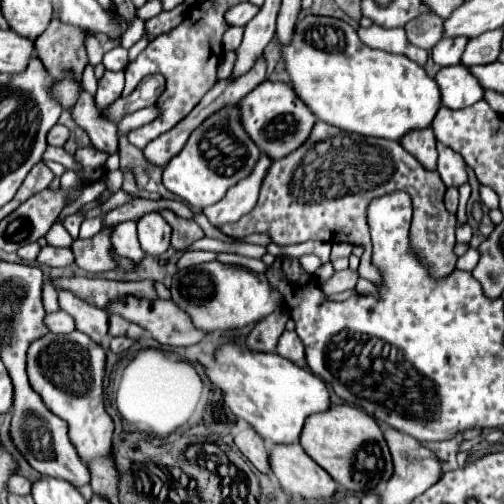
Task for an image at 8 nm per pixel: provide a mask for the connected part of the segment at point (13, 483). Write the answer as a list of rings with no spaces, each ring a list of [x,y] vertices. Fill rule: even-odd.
[[[12,474],[10,478],[8,478],[8,492],[10,494],[30,494],[30,488],[32,488],[32,484],[24,478],[24,476],[16,476],[16,474]]]

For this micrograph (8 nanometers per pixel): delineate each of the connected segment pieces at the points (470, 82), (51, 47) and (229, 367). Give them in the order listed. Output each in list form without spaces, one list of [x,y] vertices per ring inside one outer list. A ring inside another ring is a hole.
[[[462,64],[440,68],[436,74],[436,84],[440,88],[442,104],[452,110],[472,106],[484,94],[478,80]]]
[[[52,20],[44,34],[36,40],[36,50],[40,52],[40,60],[48,72],[64,72],[68,66],[74,72],[82,72],[88,64],[84,30],[68,28],[58,20]]]
[[[224,344],[216,352],[216,366],[206,368],[214,386],[224,392],[224,402],[238,418],[244,418],[266,444],[294,444],[310,414],[330,408],[326,384],[310,370],[292,364],[278,354],[260,354],[236,344]]]

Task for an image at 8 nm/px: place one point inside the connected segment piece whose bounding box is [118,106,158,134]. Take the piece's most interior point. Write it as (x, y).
(145, 115)

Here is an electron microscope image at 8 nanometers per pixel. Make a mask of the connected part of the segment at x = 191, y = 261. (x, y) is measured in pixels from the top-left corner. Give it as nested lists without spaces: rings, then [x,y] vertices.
[[[190,250],[190,252],[184,252],[182,258],[178,260],[176,268],[182,270],[182,268],[188,268],[188,266],[194,266],[194,264],[200,264],[200,262],[210,262],[216,258],[216,252],[196,252],[196,250]]]

